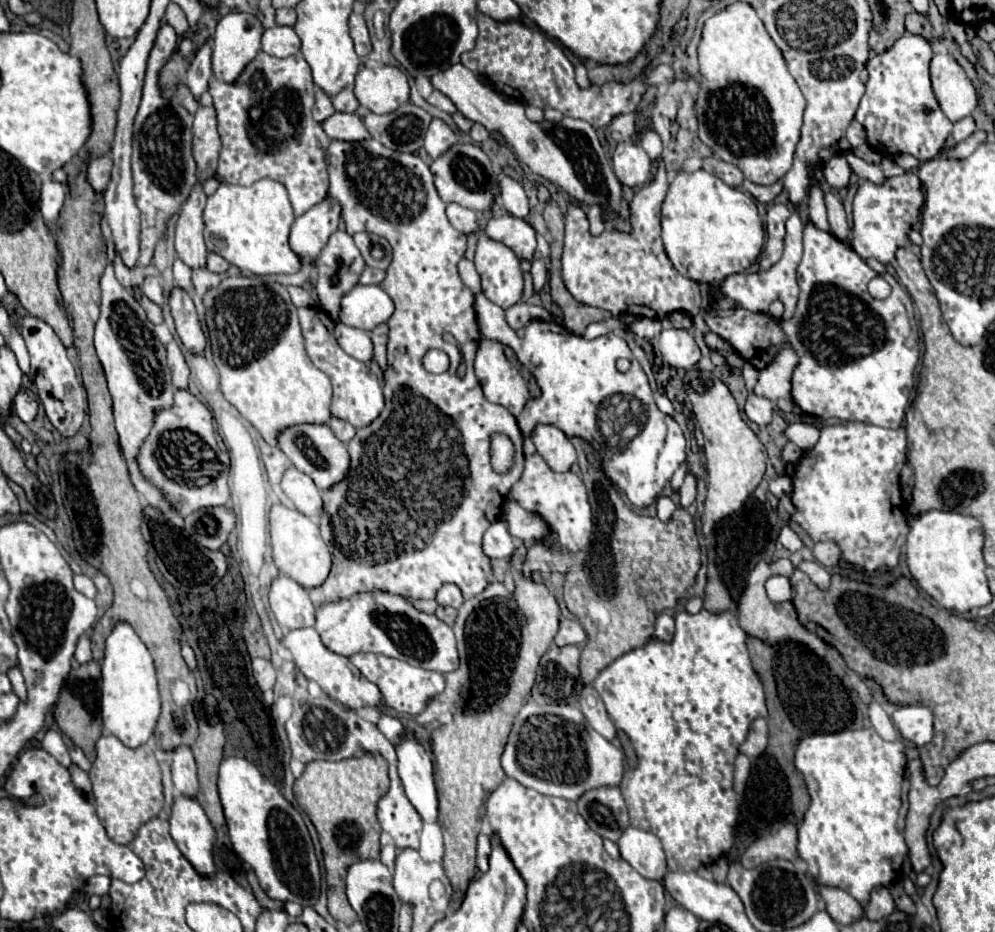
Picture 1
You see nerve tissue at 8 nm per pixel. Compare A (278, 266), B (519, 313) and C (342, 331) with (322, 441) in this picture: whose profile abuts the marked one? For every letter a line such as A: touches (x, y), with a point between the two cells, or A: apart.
A: apart
B: apart
C: apart

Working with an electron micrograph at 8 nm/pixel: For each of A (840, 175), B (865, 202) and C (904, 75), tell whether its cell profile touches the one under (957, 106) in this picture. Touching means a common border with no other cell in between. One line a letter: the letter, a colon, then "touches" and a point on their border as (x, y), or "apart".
A: apart
B: apart
C: touches (935, 94)

